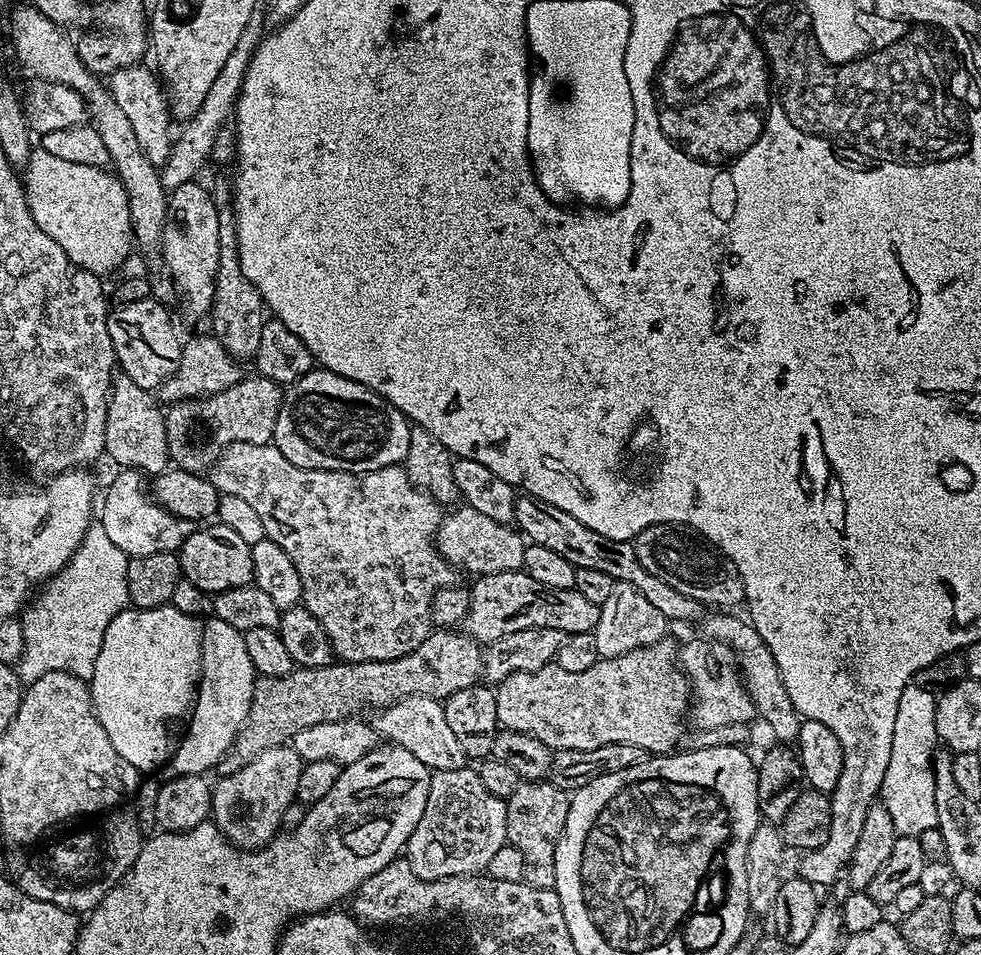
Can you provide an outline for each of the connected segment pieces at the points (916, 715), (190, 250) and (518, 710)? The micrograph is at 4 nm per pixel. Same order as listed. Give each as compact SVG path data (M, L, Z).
M910 683L906 686L906 690L902 690L902 698L898 698L898 718L894 718L894 742L890 745L890 766L886 766L886 778L880 787L878 797L879 803L884 805L886 814L890 814L890 822L894 824L894 830L901 836L919 837L923 831L936 827L936 803L934 802L934 774L932 770L932 757L937 749L938 741L936 739L936 723L934 722L934 714L936 713L936 692L926 690L916 683Z
M195 179L178 186L170 192L168 198L168 221L164 224L164 233L160 239L159 255L164 255L164 264L176 283L176 292L180 295L180 308L188 320L200 320L212 311L214 282L218 270L218 210L212 201L212 193L203 188Z
M671 638L659 640L650 646L642 646L638 650L630 650L626 654L597 658L594 662L594 666L590 666L590 670L582 670L581 672L562 670L554 662L537 672L515 672L514 674L510 674L510 678L506 678L501 684L495 685L494 691L496 694L496 705L498 706L500 724L503 725L507 731L530 734L530 738L538 738L538 742L542 742L553 750L586 750L589 752L590 750L598 750L598 746L625 744L626 746L638 746L642 750L649 752L649 754L668 754L677 747L675 744L683 738L684 724L686 728L686 717L690 712L688 679L685 678L683 672L680 670L677 641L674 642Z

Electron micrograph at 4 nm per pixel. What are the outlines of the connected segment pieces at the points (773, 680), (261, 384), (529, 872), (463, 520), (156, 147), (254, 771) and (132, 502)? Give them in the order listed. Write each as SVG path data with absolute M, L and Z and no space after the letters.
M714 612L712 616L705 617L703 621L703 635L715 643L730 645L737 658L737 665L741 671L741 679L744 687L751 696L751 700L756 704L757 715L768 724L773 734L782 744L793 743L800 729L801 717L794 710L793 703L790 702L790 696L786 693L786 688L782 686L781 674L774 662L773 655L770 654L758 634L757 630L751 624L751 621L738 618L730 612Z
M259 374L245 375L234 386L222 390L218 394L201 396L198 400L180 400L167 409L164 425L166 426L166 446L168 459L173 465L187 472L203 473L211 469L212 464L220 456L220 451L234 442L250 442L251 444L267 444L272 440L274 426L278 422L280 403L284 401L281 385L270 378Z
M548 778L523 781L518 790L514 790L514 794L507 796L507 843L522 850L522 858L526 862L523 879L525 884L533 884L539 888L555 888L554 854L566 826L569 799L569 793Z
M467 506L452 511L456 510L441 519L434 537L436 549L453 568L461 573L473 572L476 578L523 569L526 540L512 524L494 522L494 518L486 518L486 514Z
M132 64L129 68L119 68L117 72L107 77L106 83L114 94L114 102L118 102L118 106L122 106L122 111L126 113L134 135L138 138L138 146L142 146L144 157L151 164L164 166L173 148L174 124L170 119L163 89L158 83L157 73L151 67L150 69L144 67L140 64Z
M291 746L262 750L254 762L242 770L220 776L212 790L211 823L236 848L255 850L264 847L281 831L282 814L296 800L298 774L302 762Z
M134 468L117 471L117 476L108 484L104 492L104 505L99 505L98 522L106 530L110 542L118 546L127 556L144 556L150 554L179 553L180 547L190 538L194 531L191 520L179 520L170 510L166 510L152 499L149 481L145 473Z

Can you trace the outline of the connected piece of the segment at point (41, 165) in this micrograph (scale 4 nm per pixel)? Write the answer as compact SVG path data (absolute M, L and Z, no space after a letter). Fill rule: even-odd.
M36 146L32 149L28 165L22 169L22 185L34 222L38 222L38 226L42 226L42 230L46 230L46 234L50 234L50 238L66 250L66 258L70 258L72 264L101 278L123 266L124 259L134 249L134 237L128 194L119 175L103 168L82 166L82 162L65 162L63 158L54 158L54 154L46 154L44 148Z

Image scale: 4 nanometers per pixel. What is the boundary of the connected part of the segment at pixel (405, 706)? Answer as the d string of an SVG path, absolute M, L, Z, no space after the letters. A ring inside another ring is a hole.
M407 696L398 702L389 704L387 708L381 708L375 713L376 717L371 717L370 723L377 733L387 743L397 744L402 750L410 750L410 754L414 754L414 758L418 758L418 762L422 762L432 772L441 772L442 770L458 770L465 767L466 757L462 746L458 742L458 738L454 734L454 730L450 730L450 726L446 723L446 714L441 701L434 699L432 696Z

